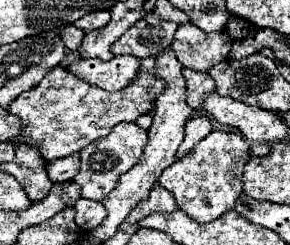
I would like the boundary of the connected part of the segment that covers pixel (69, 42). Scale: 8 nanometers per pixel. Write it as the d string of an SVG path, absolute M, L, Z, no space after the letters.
M67 25L67 27L63 27L61 37L63 37L63 41L65 41L65 47L67 47L67 49L77 51L77 49L81 47L81 41L83 41L85 33L83 33L81 29L77 29L75 25Z

